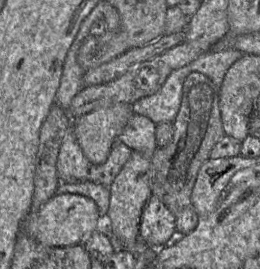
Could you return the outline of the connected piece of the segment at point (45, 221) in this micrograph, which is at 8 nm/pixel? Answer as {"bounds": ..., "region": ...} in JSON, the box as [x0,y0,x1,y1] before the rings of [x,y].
{"bounds":[22,193,100,247],"region":[[[72,193],[56,194],[37,213],[29,213],[22,221],[22,230],[38,242],[49,247],[83,244],[97,229],[100,214],[91,198]]]}

